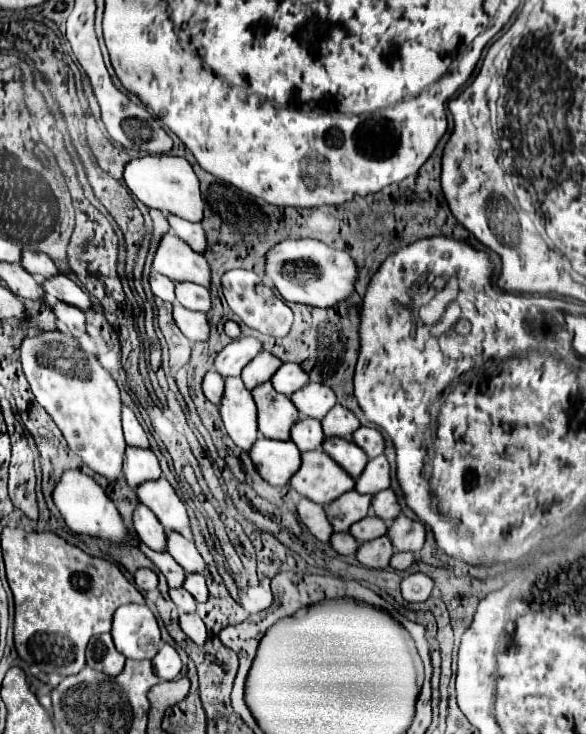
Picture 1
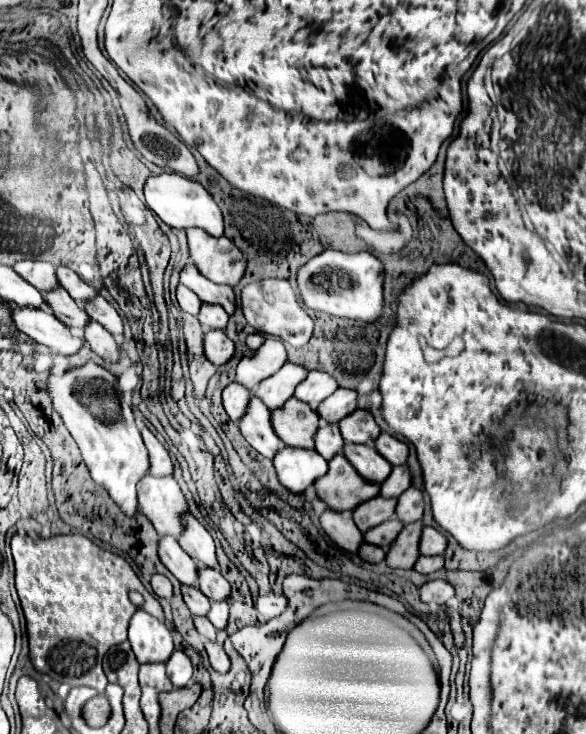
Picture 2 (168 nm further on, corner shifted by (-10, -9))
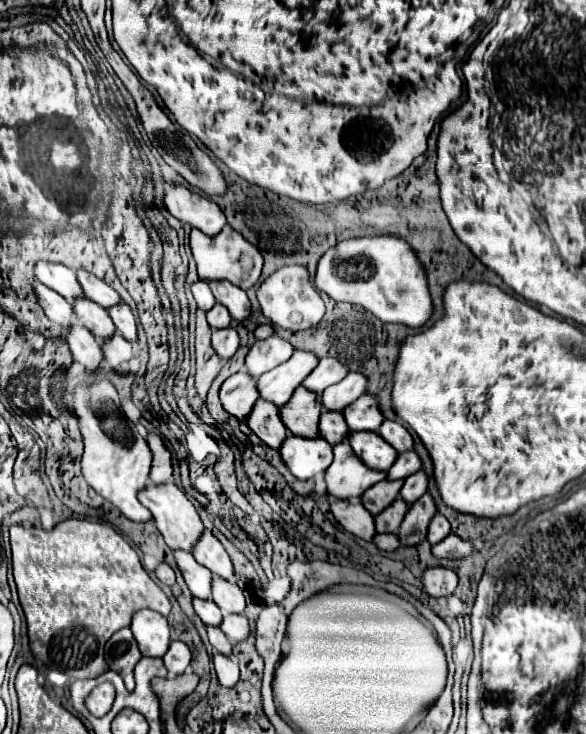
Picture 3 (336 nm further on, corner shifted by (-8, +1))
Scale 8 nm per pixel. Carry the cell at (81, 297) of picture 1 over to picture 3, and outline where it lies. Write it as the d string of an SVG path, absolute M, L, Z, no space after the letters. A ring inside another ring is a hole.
M119 304L119 306L113 306L107 310L111 320L115 322L117 326L117 332L129 340L129 342L137 342L137 326L135 326L135 318L133 318L133 312L127 304Z

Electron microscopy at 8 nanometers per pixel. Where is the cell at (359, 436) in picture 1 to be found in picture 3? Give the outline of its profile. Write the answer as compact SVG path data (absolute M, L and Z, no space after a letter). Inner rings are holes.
M385 420L379 428L379 434L397 450L397 452L407 452L413 450L413 438L405 426L401 426L395 420Z

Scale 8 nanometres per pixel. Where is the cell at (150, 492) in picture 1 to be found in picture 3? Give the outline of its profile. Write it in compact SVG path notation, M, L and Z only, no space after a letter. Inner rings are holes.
M205 530L203 536L199 538L199 542L195 544L193 556L201 566L209 568L215 576L235 580L235 570L233 570L233 562L229 558L229 554L225 552L223 544L209 530Z

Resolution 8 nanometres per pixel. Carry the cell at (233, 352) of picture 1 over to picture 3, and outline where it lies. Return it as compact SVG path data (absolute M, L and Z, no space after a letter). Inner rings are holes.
M273 334L265 340L257 340L251 346L251 350L247 352L245 368L257 380L261 374L265 374L265 372L273 370L275 366L283 364L293 354L293 350L295 348L287 340Z

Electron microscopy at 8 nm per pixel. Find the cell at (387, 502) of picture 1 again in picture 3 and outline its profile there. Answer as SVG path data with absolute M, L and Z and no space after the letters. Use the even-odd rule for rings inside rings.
M419 470L417 474L411 474L409 478L405 478L405 484L401 488L401 498L407 504L415 502L417 498L421 498L427 492L427 484L429 484L429 480L427 480L427 474L423 470Z

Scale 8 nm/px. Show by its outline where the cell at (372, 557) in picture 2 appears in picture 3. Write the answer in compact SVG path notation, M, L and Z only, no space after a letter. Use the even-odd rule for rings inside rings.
M377 534L377 536L373 538L373 542L375 542L375 546L377 546L379 550L385 550L385 552L393 552L393 550L399 548L399 538L397 538L397 534Z

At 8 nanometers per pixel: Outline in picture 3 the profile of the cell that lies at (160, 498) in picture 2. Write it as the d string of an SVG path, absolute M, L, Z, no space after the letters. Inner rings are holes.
M175 482L145 486L139 492L139 502L153 514L153 520L171 550L185 550L185 552L193 550L193 546L195 546L197 538L201 538L205 526L195 510L195 506L185 498L183 490Z

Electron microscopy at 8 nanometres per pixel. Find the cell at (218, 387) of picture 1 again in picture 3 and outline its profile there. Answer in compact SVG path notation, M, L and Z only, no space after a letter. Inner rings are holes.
M237 372L233 376L229 376L223 384L221 384L221 390L219 390L219 398L221 398L221 404L223 408L239 418L239 420L245 420L255 404L255 400L259 398L259 392L257 392L257 382L251 378L251 374L247 372Z

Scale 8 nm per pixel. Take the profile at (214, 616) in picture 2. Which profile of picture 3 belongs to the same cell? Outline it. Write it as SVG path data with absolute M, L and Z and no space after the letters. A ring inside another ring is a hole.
M225 614L223 618L223 624L221 624L221 630L225 632L225 636L231 640L231 642L241 642L249 636L251 628L249 628L249 622L243 614Z

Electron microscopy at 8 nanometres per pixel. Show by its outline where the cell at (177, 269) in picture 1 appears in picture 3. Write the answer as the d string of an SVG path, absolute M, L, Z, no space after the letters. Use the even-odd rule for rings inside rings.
M227 280L209 282L209 286L211 286L211 290L213 290L217 302L223 304L223 306L231 312L231 316L233 316L235 320L241 322L241 320L249 318L249 314L251 314L251 304L249 304L249 298L247 298L245 290L233 286L233 284L227 282Z

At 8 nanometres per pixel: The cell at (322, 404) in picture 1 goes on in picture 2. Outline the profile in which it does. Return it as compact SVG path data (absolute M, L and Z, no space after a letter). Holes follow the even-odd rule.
M337 388L329 398L325 398L317 406L317 414L319 414L319 418L327 420L329 424L335 424L355 410L355 404L357 404L355 398L357 398L357 394L353 390Z

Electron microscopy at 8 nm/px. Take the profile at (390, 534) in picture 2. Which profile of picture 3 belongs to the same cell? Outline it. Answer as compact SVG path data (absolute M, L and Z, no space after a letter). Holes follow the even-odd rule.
M401 496L395 498L395 502L389 508L385 508L381 514L375 516L377 532L397 532L407 510L409 510L409 504Z

